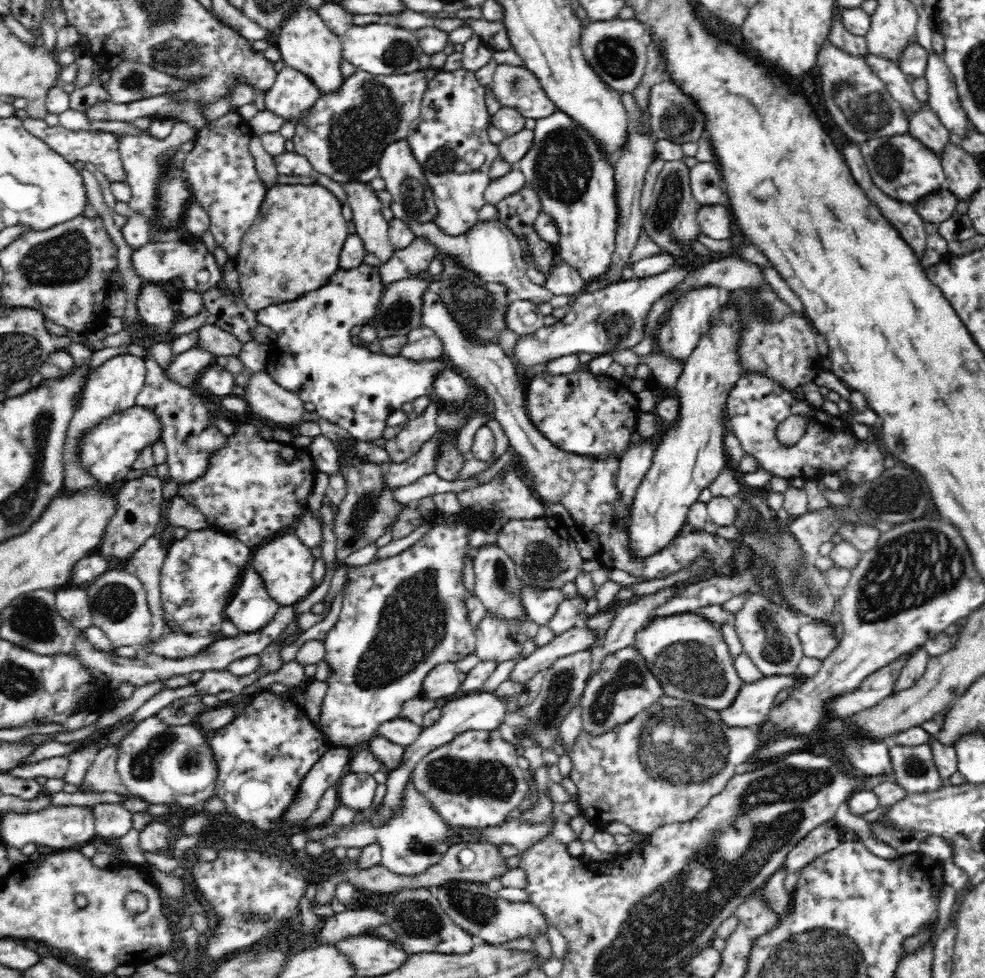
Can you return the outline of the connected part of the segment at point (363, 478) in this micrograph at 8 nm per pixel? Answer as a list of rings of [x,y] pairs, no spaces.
[[[341,439],[333,442],[336,450],[343,456],[341,474],[345,480],[347,495],[335,506],[333,516],[336,544],[334,550],[335,564],[345,565],[350,553],[362,550],[382,538],[397,521],[404,504],[394,497],[394,487],[386,483],[386,464],[370,462],[356,455],[356,439]]]

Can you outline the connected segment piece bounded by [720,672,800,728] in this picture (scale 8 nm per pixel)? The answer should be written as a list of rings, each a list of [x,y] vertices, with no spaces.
[[[797,672],[763,676],[743,683],[730,707],[720,712],[728,726],[759,727],[773,710],[774,700],[783,691],[793,690],[800,681]]]

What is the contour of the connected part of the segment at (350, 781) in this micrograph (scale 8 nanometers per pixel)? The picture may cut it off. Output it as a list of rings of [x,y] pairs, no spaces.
[[[346,772],[337,785],[339,804],[350,810],[364,810],[372,804],[378,783],[371,774]]]

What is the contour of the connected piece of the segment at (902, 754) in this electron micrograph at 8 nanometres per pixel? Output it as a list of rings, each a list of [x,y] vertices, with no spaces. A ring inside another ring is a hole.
[[[927,744],[922,746],[894,746],[889,750],[889,755],[893,765],[894,782],[904,787],[912,794],[928,794],[936,792],[939,788],[946,786],[947,781],[942,779],[935,765],[932,751]]]

